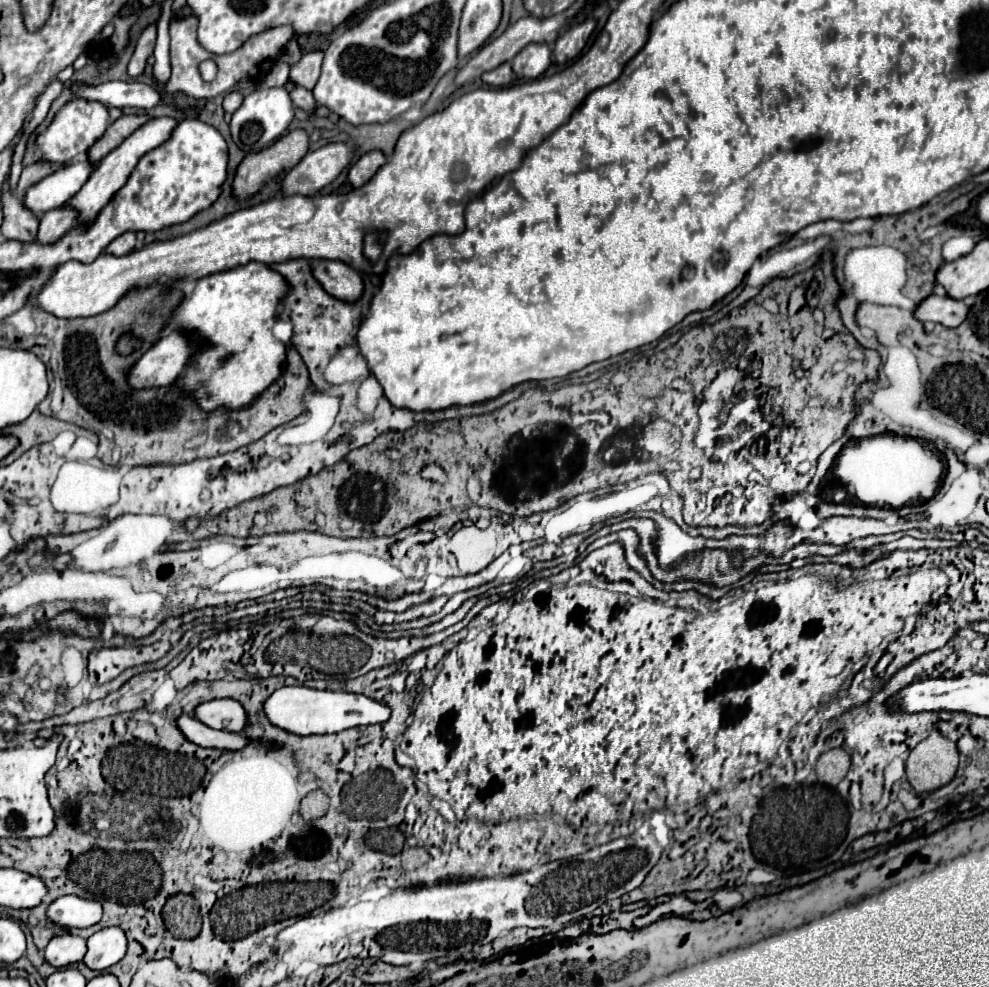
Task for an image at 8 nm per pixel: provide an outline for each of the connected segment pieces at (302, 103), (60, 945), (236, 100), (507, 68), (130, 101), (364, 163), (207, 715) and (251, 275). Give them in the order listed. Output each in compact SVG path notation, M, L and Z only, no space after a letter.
M298 86L294 92L290 92L290 96L292 96L292 102L294 102L296 108L300 108L300 110L304 110L308 114L316 110L316 100L314 100L314 96L312 96L310 90Z
M72 934L54 936L44 948L44 960L54 968L64 968L68 964L80 962L84 954L86 954L86 940Z
M234 90L234 92L228 92L228 94L224 96L224 110L230 112L230 114L236 112L236 108L240 108L242 100L244 100L244 98L242 98L240 92L236 92L236 90Z
M500 64L500 68L494 68L490 72L484 72L482 76L482 82L488 84L488 86L494 86L494 88L502 88L502 86L508 86L512 82L512 64Z
M106 82L98 86L74 84L72 90L76 96L86 100L98 100L106 108L152 108L160 104L160 94L152 86L140 82Z
M378 150L360 156L360 160L358 160L358 162L350 168L350 172L348 172L348 184L350 184L352 188L364 186L364 184L376 174L376 170L378 170L384 162L386 162L386 158L384 158L384 154L378 152Z
M208 700L194 708L194 718L212 730L242 732L246 726L246 712L236 700Z
M250 262L200 278L192 296L184 298L176 308L170 326L192 330L212 344L178 378L184 388L194 390L194 400L202 410L220 406L244 408L280 376L286 360L286 344L274 338L272 326L278 320L276 308L286 290L288 284L280 274L264 264Z

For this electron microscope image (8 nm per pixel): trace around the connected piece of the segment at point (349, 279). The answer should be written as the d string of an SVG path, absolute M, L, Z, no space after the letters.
M312 260L312 272L322 288L338 300L360 300L364 292L362 276L340 260Z

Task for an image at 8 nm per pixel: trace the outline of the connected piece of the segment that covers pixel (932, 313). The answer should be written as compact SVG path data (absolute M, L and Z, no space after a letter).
M928 296L916 306L914 316L920 322L938 322L948 328L960 326L968 314L968 306L962 300L952 300L948 296Z

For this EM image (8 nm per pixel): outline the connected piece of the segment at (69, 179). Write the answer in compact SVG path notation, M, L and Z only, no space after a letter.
M80 160L46 176L36 186L28 188L24 206L36 214L62 206L84 186L92 170L94 170L94 164L90 164L88 160Z

